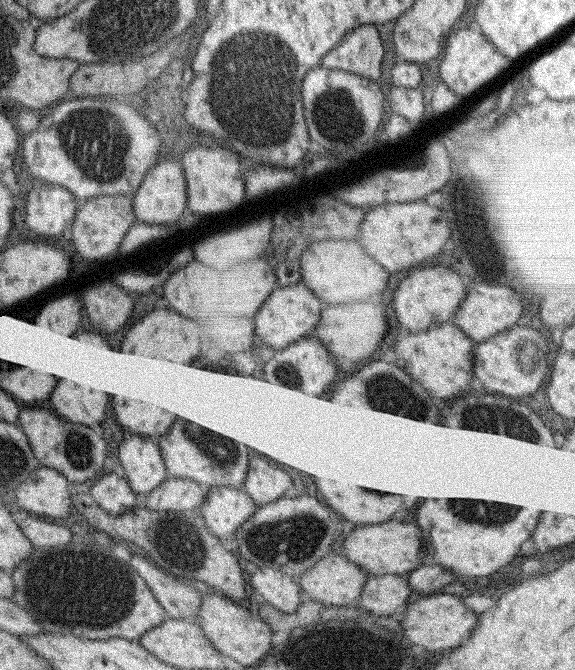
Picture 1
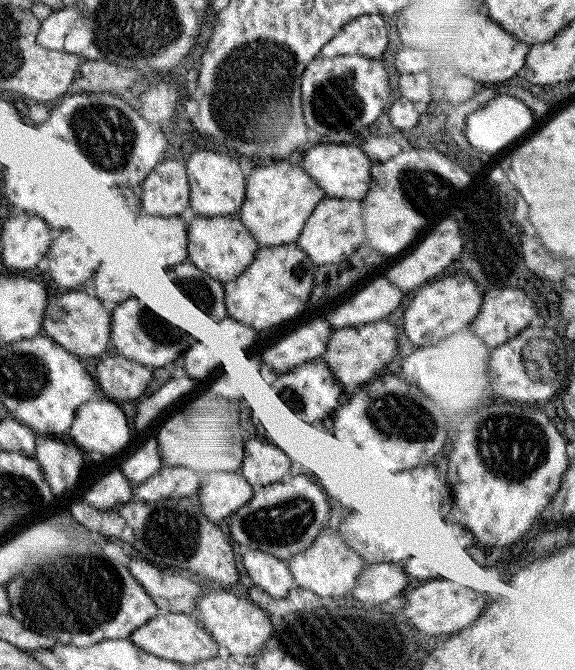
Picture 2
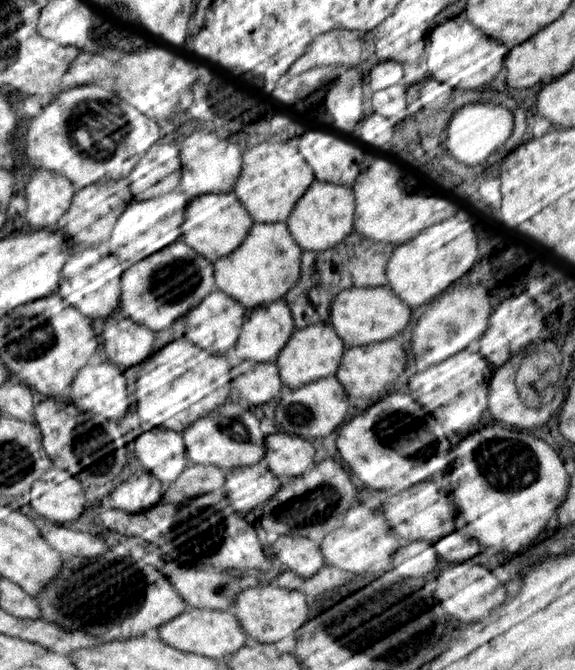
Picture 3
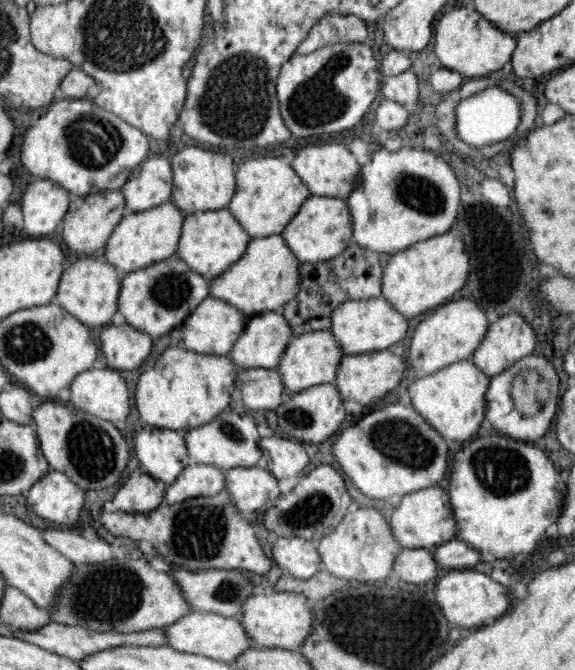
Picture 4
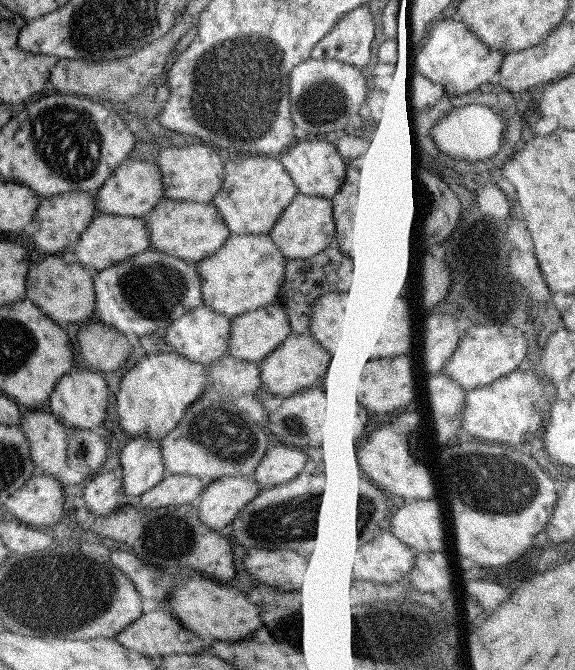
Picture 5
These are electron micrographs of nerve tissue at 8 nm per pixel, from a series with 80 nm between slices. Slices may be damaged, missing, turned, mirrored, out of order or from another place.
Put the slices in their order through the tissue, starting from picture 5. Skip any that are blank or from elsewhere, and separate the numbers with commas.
5, 1, 2, 3, 4

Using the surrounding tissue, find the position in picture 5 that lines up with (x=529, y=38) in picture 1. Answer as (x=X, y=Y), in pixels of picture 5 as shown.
(x=518, y=26)

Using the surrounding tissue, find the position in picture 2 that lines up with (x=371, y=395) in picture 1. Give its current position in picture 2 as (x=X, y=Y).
(x=373, y=416)

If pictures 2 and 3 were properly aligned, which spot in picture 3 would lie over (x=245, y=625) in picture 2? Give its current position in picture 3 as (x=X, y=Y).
(x=270, y=613)

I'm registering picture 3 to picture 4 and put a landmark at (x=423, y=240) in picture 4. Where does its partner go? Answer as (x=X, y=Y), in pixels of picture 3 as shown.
(x=434, y=223)

